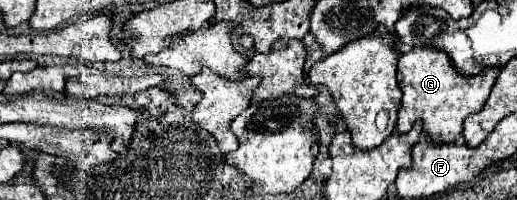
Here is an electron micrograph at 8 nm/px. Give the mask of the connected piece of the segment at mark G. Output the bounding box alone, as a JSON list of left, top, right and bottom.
[396,46,500,142]

